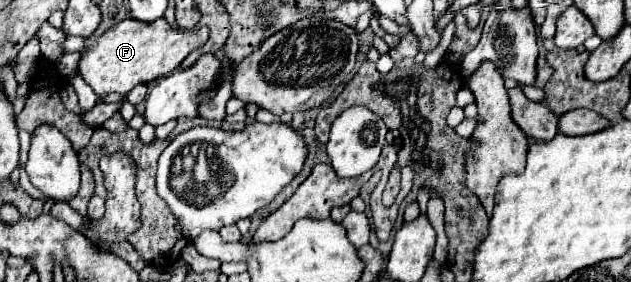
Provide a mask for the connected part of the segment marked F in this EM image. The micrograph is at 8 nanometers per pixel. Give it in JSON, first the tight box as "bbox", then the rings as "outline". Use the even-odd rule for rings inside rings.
{"bbox":[77,17,209,99],"outline":[[[161,17],[157,23],[137,23],[135,19],[123,19],[121,23],[109,27],[91,47],[87,47],[77,65],[77,75],[95,91],[101,99],[109,93],[127,95],[135,85],[149,83],[159,77],[173,73],[179,63],[193,51],[205,45],[209,29],[201,27],[197,31],[173,29]]]}

